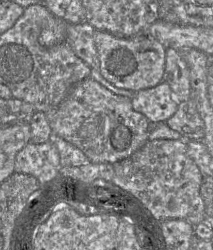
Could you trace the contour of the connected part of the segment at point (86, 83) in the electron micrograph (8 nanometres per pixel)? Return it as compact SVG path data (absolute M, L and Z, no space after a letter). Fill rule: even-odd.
M92 78L77 83L61 104L49 114L52 133L79 148L91 163L116 164L141 149L148 141L154 124L134 110L131 99L116 95Z

